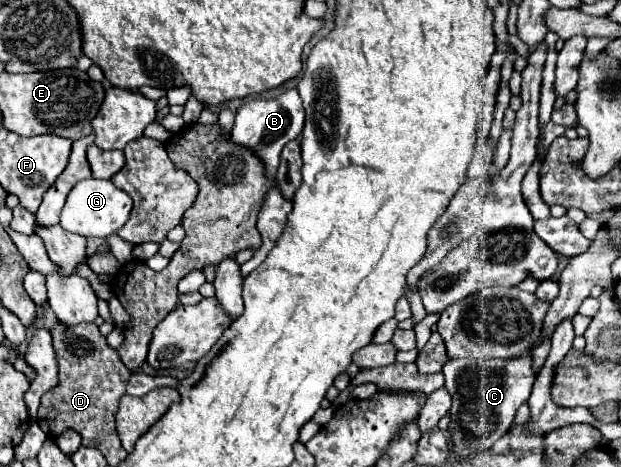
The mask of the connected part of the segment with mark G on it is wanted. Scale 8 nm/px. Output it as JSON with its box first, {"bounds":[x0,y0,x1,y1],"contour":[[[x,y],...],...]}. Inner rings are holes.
{"bounds":[59,177,133,237],"contour":[[[91,177],[91,179],[79,181],[71,189],[67,203],[61,211],[61,223],[59,225],[63,229],[77,233],[77,235],[83,235],[83,237],[109,237],[109,235],[117,233],[127,223],[131,207],[133,207],[133,201],[125,191],[115,187],[111,181]]]}

